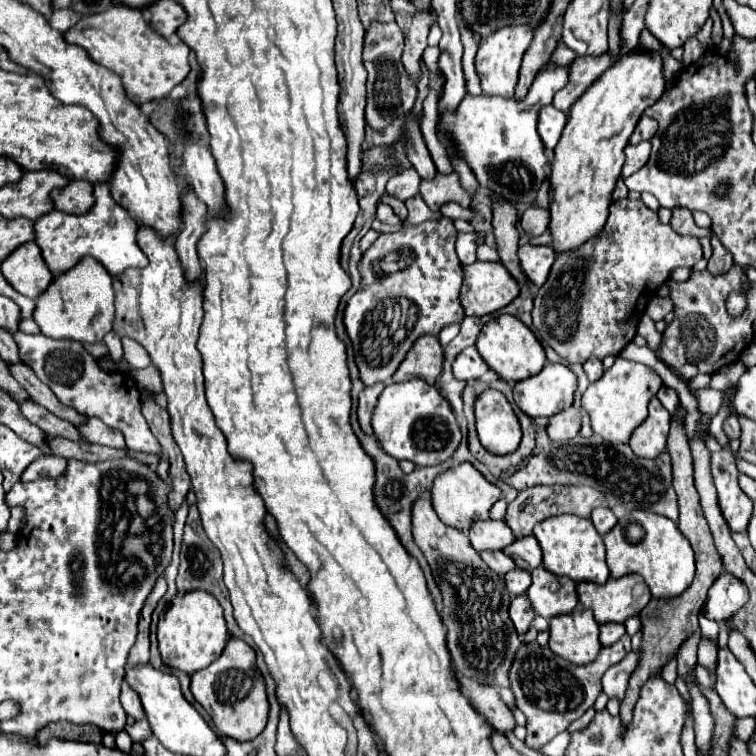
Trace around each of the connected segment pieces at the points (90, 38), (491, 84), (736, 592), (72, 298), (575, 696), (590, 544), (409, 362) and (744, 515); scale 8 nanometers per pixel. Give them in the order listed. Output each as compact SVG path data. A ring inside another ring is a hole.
M113 6L101 14L81 16L73 28L63 32L63 38L69 44L85 48L93 62L115 72L129 100L137 106L163 98L189 74L189 48L183 42L169 44L151 30L141 10L131 10L129 6Z
M511 24L511 26L501 26L487 38L479 40L479 50L475 56L475 68L481 80L481 90L487 96L503 96L511 98L517 76L519 76L519 66L525 50L529 48L533 38L533 28L529 24Z
M721 574L709 588L705 616L715 622L729 620L737 610L741 610L749 600L747 588L733 574Z
M83 258L83 262L79 262L79 266L73 266L71 270L67 270L67 274L59 274L51 286L35 300L35 312L33 318L39 324L41 332L49 338L61 340L77 340L77 342L101 342L103 336L111 330L113 326L113 316L115 316L115 306L113 306L113 284L111 284L111 276L107 274L107 270L103 270L103 266L99 266L99 262L95 262L95 258Z
M537 642L523 644L511 666L509 680L517 700L517 708L527 716L527 740L525 740L527 746L535 750L541 748L543 744L553 740L559 732L567 730L567 726L573 720L581 718L585 710L595 704L597 694L601 692L603 672L609 666L621 662L623 658L625 658L625 650L621 642L603 648L603 652L599 652L599 658L585 666L571 664L555 656L549 648L541 648Z
M561 514L539 522L533 528L533 534L543 550L543 566L555 576L567 576L576 583L582 581L605 584L609 578L609 568L605 562L605 546L602 536L595 530L589 518Z
M423 336L411 346L407 358L393 374L393 382L405 382L409 378L421 378L427 384L435 384L443 366L443 350L437 336Z
M723 448L711 456L711 472L719 494L719 508L733 532L743 532L753 516L753 500L739 488L735 458L731 448Z

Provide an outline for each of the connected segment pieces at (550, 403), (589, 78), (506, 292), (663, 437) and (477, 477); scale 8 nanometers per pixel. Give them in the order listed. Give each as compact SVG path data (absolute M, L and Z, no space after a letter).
M547 362L537 376L515 384L513 400L531 418L553 416L573 404L577 378L565 364Z
M603 54L603 58L575 58L569 64L569 82L563 90L559 90L553 98L553 106L569 112L569 108L575 104L575 100L581 98L581 94L611 66L609 54Z
M475 262L471 266L463 266L463 288L461 288L461 304L465 316L485 316L495 310L507 306L519 294L519 284L511 278L501 262Z
M657 398L649 400L649 416L637 426L631 436L631 450L641 458L657 458L667 444L671 414L661 406Z
M463 462L451 470L445 470L435 478L431 488L431 500L437 516L447 526L453 526L457 530L469 530L475 520L487 520L491 506L501 498L501 490L487 482L479 470L475 470L469 462Z

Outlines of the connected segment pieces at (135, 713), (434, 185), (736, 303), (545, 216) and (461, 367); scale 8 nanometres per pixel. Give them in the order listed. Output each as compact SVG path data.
M123 678L123 684L121 684L121 704L125 708L125 712L129 716L133 716L135 720L141 720L145 718L145 712L143 712L143 706L139 702L139 696L135 694L135 690L127 684L127 680Z
M451 172L449 176L437 174L437 178L431 182L423 180L421 196L433 212L437 212L441 208L441 204L445 204L445 202L457 202L465 208L471 206L471 196L459 186L459 178L455 172Z
M729 295L726 300L726 306L727 310L729 310L733 316L739 316L747 307L745 295Z
M529 206L519 220L527 236L541 236L547 230L547 222L549 222L549 212L539 210L537 206Z
M465 348L453 362L453 374L457 380L477 380L481 378L485 372L489 370L489 366L485 364L485 360L479 356L477 348Z

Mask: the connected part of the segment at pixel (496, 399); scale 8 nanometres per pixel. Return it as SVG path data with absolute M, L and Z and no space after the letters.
M485 390L475 400L475 428L481 446L497 456L517 450L521 428L507 398L497 390Z

